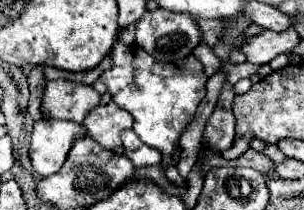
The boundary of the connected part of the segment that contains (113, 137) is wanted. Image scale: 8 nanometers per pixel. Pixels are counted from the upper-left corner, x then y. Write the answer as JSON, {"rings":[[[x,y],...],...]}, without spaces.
{"rings":[[[106,91],[102,95],[102,103],[86,115],[82,125],[88,129],[88,135],[102,147],[116,149],[120,147],[120,133],[132,127],[132,115],[122,111],[114,99],[110,99],[110,91]]]}

